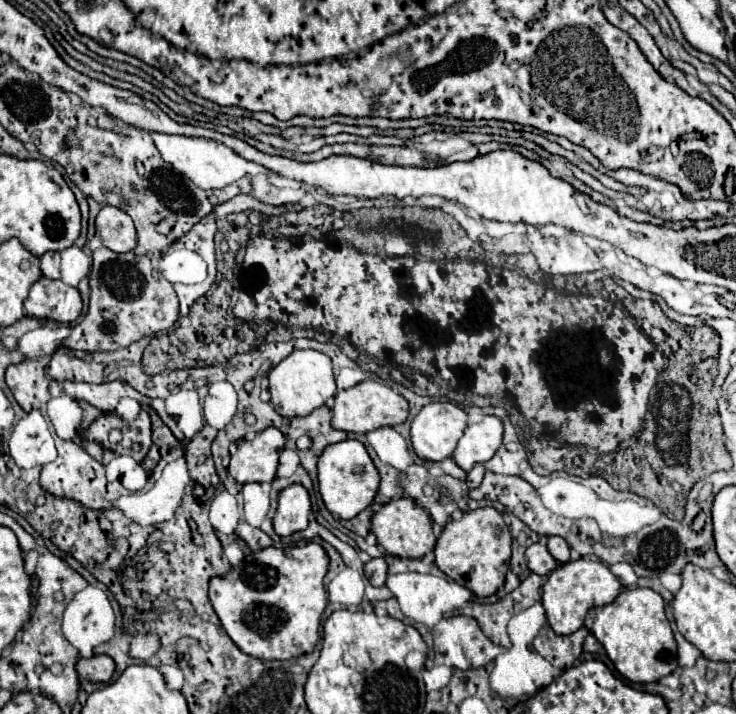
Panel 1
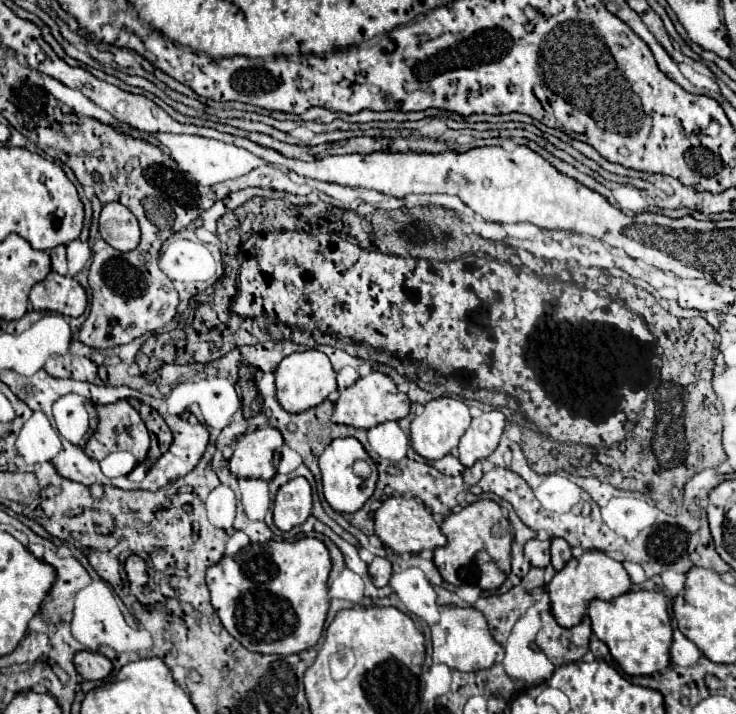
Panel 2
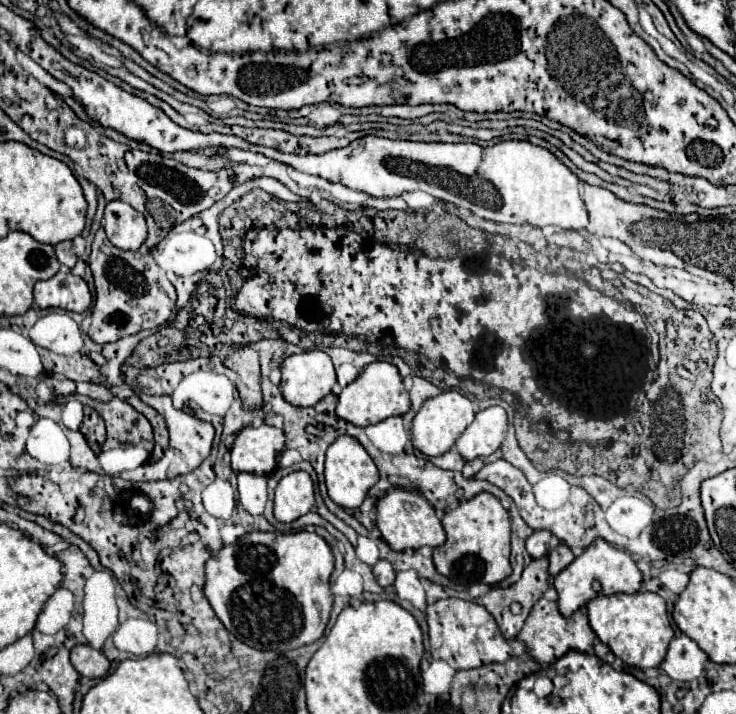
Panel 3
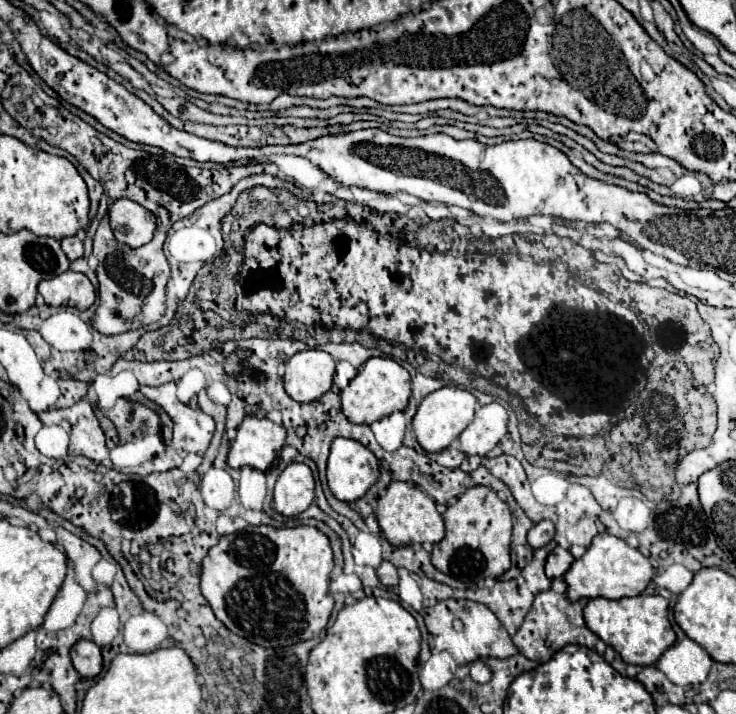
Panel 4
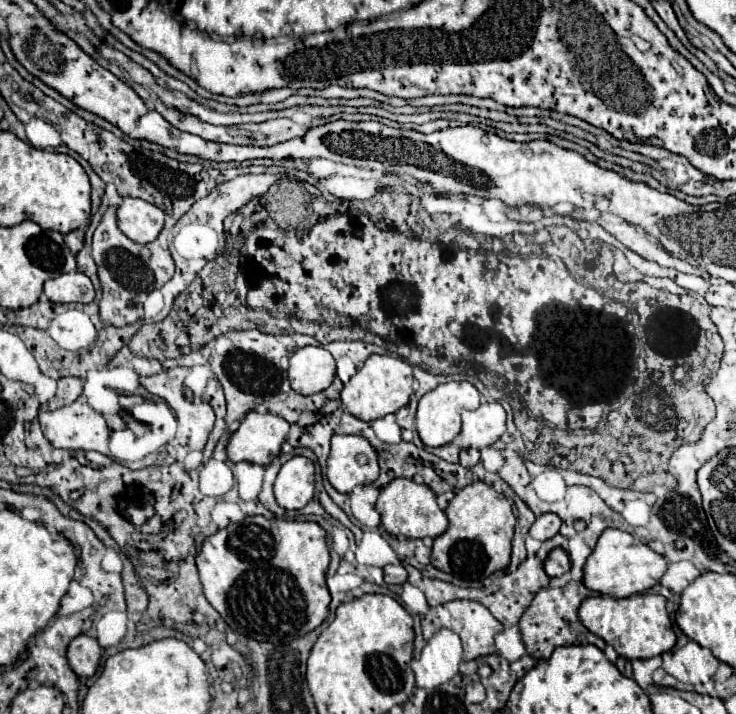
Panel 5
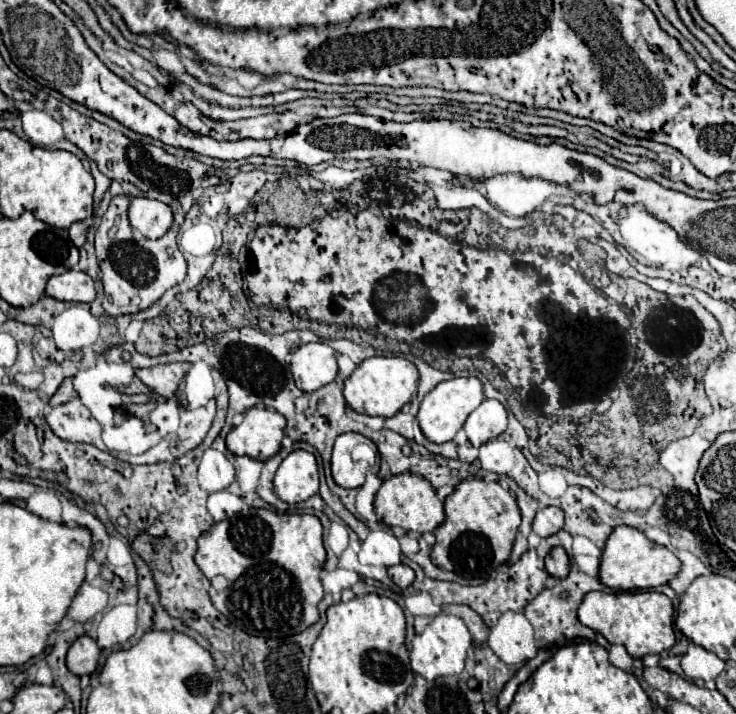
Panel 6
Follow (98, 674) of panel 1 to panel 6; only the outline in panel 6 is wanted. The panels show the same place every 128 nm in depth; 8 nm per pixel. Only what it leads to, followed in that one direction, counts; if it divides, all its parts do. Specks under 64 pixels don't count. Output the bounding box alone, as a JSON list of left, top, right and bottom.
[66,636,100,676]

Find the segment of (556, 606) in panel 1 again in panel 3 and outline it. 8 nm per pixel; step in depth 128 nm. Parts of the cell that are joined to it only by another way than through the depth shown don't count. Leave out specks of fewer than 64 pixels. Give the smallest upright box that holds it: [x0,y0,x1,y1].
[554,538,642,616]

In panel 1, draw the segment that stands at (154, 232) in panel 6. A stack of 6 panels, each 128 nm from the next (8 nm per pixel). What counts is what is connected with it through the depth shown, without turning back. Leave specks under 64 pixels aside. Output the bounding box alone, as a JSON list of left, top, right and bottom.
[96,206,136,254]

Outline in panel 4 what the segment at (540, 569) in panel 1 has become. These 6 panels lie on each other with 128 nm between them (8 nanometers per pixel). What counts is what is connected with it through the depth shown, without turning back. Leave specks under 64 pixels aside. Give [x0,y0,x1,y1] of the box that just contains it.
[528,520,556,548]

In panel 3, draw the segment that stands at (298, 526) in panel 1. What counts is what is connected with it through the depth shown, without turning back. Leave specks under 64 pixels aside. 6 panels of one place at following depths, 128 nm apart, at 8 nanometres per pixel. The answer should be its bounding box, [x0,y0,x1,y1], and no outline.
[274,470,314,522]

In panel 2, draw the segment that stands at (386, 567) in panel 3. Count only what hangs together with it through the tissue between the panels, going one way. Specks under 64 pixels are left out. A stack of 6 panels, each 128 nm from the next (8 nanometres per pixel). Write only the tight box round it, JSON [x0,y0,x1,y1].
[368,558,392,586]

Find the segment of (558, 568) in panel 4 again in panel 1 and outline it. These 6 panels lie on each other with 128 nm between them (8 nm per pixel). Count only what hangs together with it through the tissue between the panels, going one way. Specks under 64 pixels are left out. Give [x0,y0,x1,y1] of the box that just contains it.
[548,536,570,564]

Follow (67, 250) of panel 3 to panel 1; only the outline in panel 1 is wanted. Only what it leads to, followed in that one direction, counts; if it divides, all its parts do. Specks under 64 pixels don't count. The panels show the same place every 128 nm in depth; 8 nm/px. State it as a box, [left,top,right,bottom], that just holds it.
[40,252,60,278]

